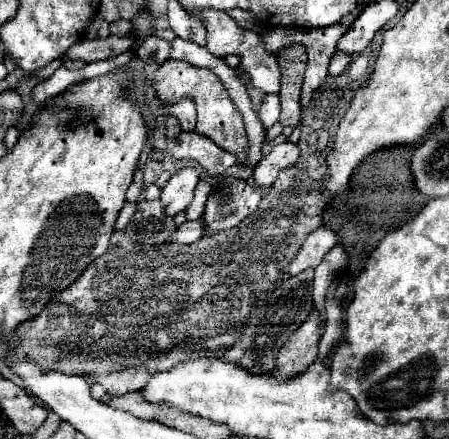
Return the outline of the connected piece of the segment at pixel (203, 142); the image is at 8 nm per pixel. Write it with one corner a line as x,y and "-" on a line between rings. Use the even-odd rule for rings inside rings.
178,133
168,141
168,153
174,159
198,161
208,175
224,175
228,167
236,165
236,157
232,153
220,149
216,143
198,133

